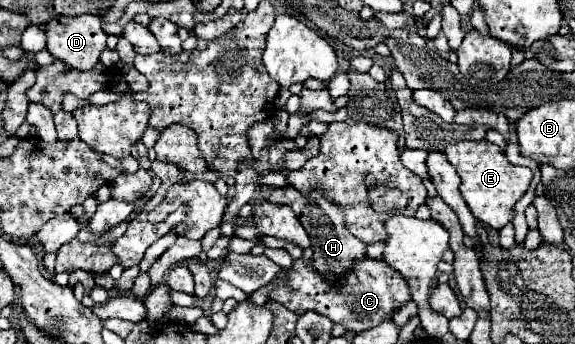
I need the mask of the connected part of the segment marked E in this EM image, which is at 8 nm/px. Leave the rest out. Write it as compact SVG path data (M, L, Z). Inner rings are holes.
M487 140L449 144L445 148L445 156L461 176L461 196L479 222L485 222L495 230L501 230L505 224L513 222L515 204L521 200L533 180L533 172L529 168L513 166L507 156Z

